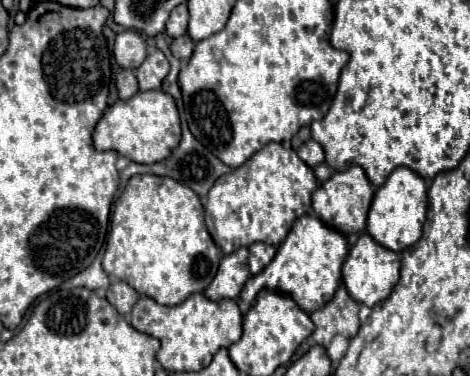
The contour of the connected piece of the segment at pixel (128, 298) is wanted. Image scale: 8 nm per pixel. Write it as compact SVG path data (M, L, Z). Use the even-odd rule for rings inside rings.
M115 281L109 289L107 289L107 301L121 313L121 315L129 315L135 301L137 301L137 293L131 285L123 283L123 281Z

